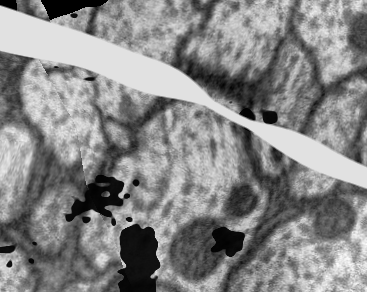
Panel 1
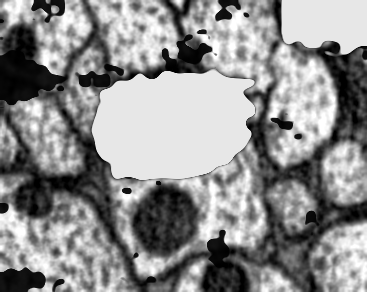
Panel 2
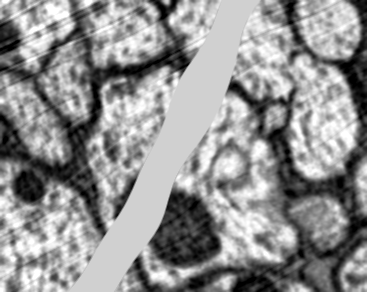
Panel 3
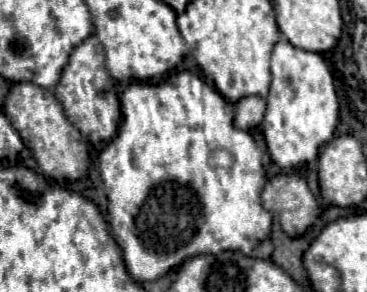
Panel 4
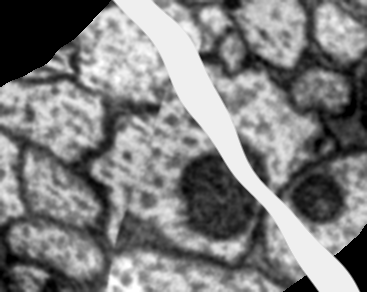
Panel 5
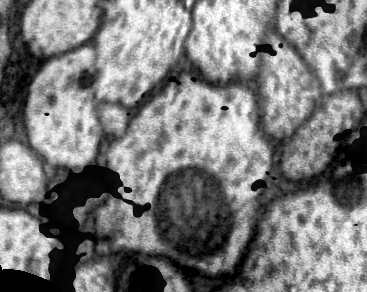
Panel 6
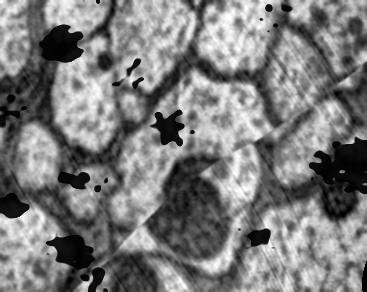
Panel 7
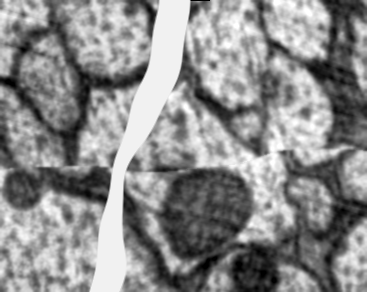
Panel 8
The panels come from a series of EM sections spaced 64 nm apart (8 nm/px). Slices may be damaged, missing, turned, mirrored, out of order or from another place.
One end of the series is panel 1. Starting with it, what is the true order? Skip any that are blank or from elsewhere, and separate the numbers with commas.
1, 2, 3, 4, 5, 6, 7, 8

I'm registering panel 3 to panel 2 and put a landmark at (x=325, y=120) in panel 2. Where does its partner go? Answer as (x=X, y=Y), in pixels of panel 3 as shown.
(x=348, y=130)

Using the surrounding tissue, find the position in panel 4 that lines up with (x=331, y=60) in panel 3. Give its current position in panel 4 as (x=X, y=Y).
(x=311, y=49)

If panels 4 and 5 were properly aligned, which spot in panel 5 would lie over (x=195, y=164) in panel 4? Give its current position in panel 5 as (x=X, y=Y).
(x=200, y=143)

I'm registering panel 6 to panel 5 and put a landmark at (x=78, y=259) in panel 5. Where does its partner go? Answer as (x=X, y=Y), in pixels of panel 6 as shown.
(x=309, y=155)

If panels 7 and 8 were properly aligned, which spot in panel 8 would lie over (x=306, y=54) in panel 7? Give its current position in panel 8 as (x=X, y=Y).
(x=35, y=60)

